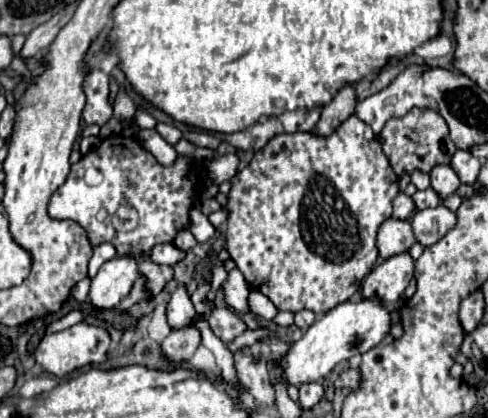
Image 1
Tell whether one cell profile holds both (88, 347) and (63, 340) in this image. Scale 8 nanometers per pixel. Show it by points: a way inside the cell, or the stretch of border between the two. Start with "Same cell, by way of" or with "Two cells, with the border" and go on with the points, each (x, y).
Same cell, by way of (76, 342)

